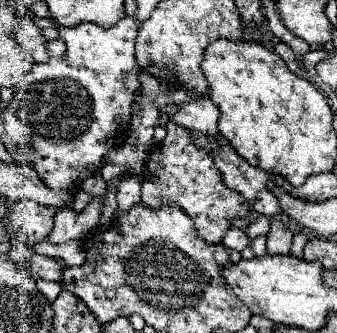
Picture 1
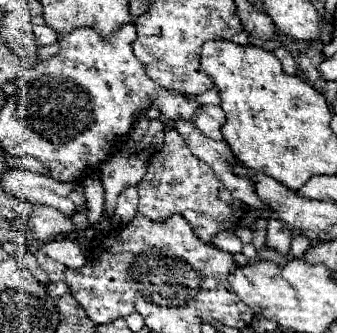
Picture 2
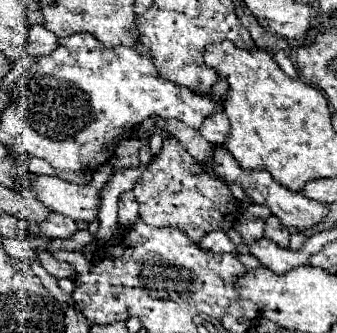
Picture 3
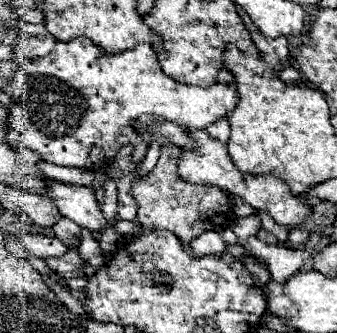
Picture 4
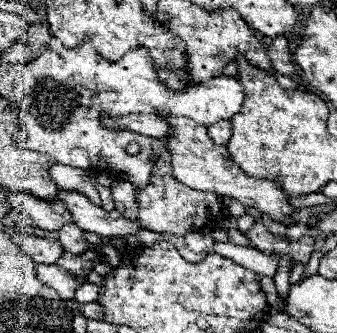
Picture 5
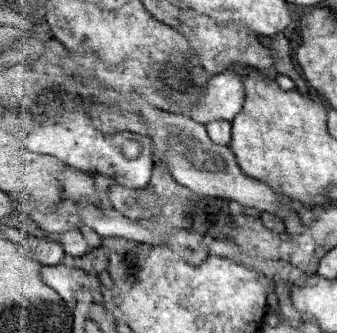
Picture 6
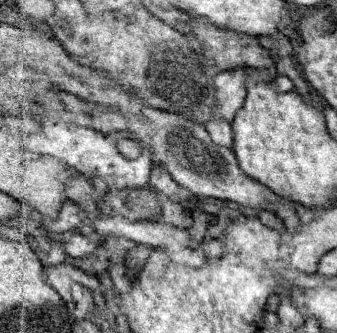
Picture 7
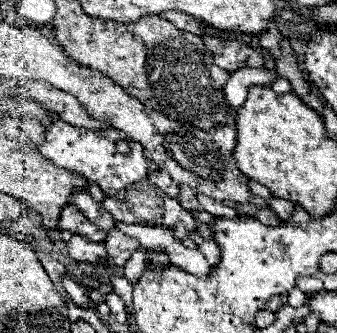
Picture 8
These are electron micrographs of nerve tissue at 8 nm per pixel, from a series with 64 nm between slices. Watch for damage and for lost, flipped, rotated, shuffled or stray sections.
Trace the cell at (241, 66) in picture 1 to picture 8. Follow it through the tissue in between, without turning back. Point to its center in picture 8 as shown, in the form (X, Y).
(283, 144)

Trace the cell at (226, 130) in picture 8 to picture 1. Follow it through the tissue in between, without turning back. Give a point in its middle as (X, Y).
(201, 115)

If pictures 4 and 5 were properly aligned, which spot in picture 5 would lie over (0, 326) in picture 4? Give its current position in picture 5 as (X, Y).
(0, 326)

